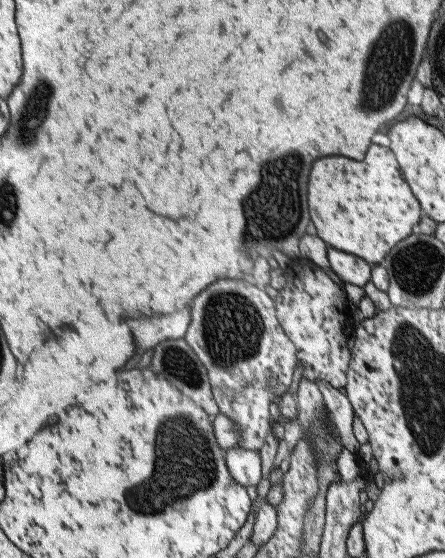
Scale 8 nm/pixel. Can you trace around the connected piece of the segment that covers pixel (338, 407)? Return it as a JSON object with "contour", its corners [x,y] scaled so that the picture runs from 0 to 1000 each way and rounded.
{"contour":[[[715,681],[708,685],[726,708],[730,737],[766,780],[766,796],[796,814],[811,794],[798,785],[793,774],[793,751],[800,744],[787,717],[773,701],[746,694],[737,683]]]}

